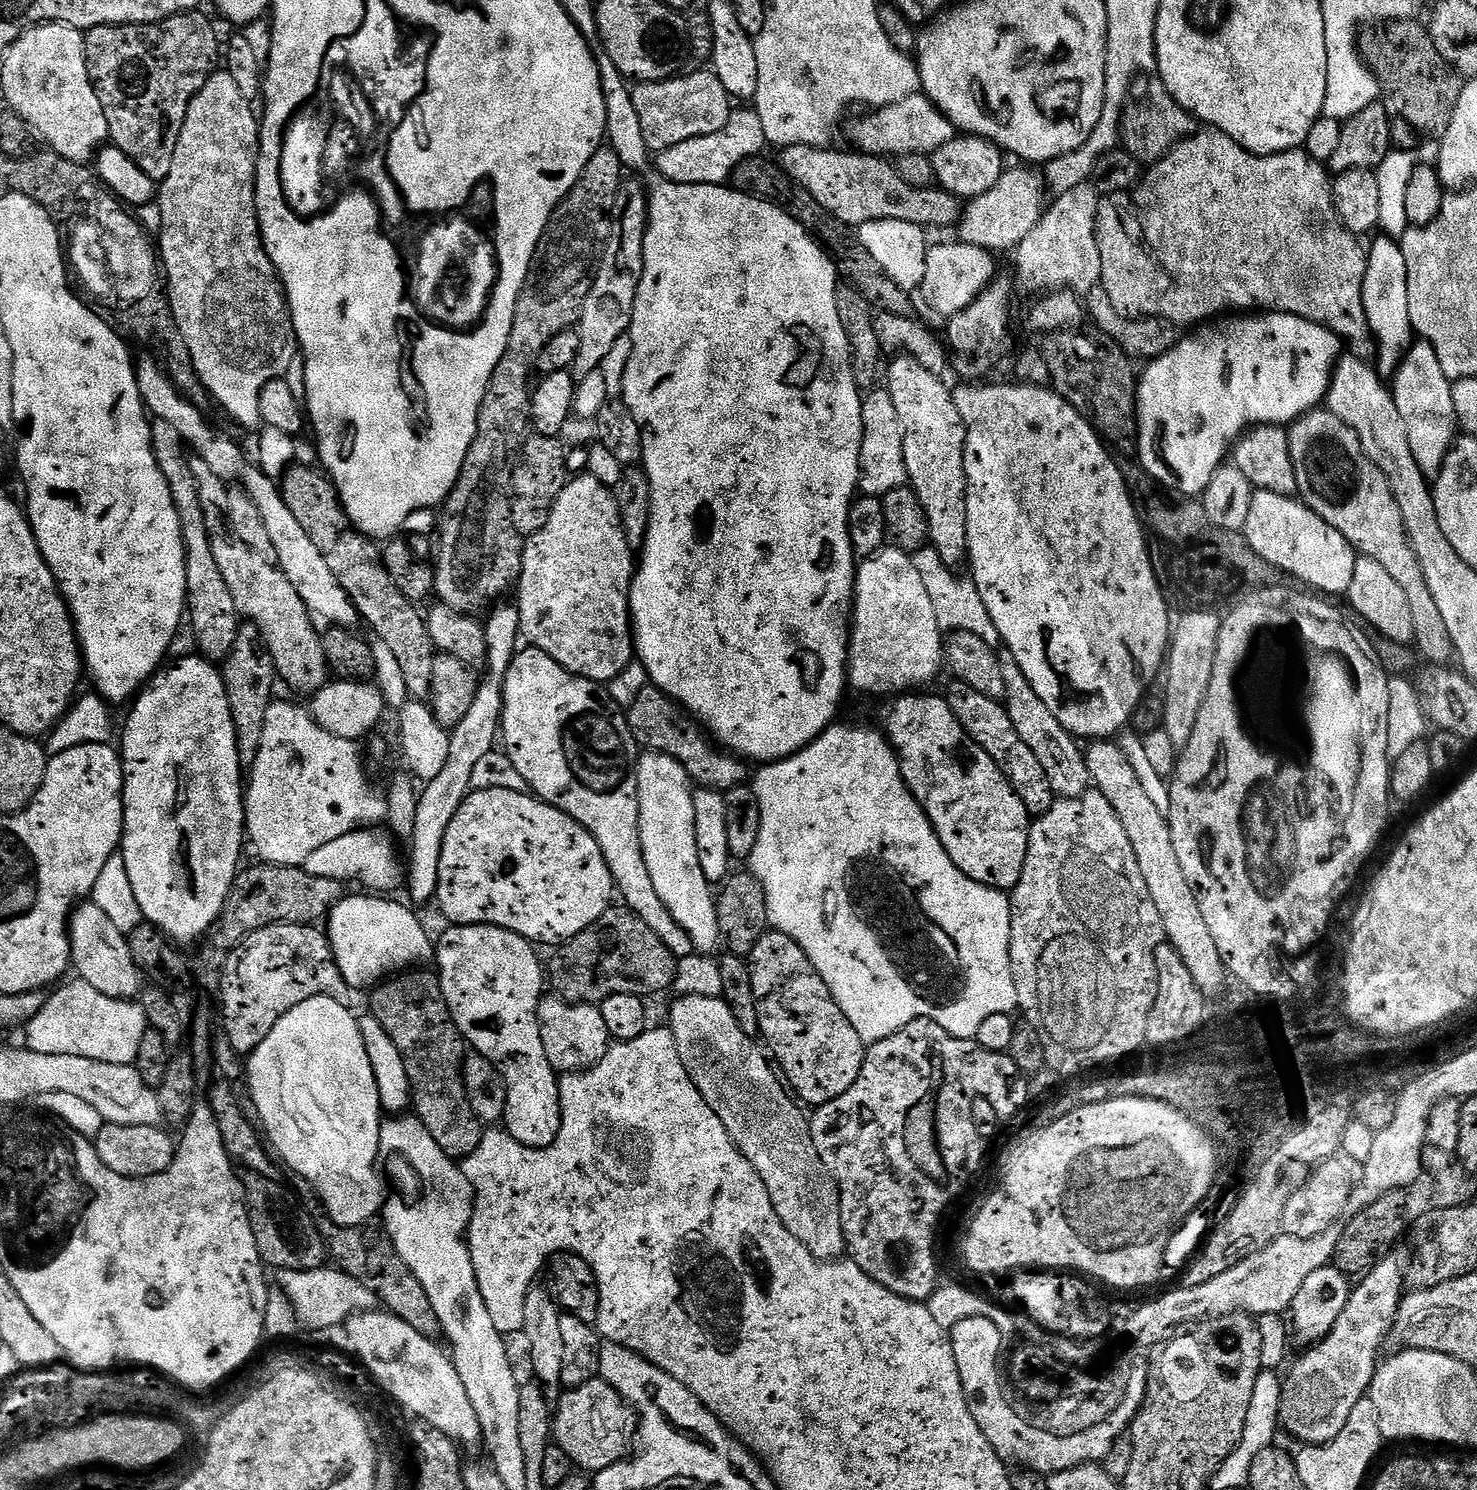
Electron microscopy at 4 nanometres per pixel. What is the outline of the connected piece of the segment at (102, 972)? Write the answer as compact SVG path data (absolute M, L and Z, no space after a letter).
M93 902L81 903L68 921L68 937L72 943L71 967L74 972L76 968L75 975L79 979L115 1000L132 1000L140 996L142 977L130 954L127 935L110 922L105 911Z

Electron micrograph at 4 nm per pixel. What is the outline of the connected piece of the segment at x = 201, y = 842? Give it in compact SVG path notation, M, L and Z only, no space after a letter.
M199 654L170 664L161 667L135 697L132 713L124 724L124 741L118 744L124 762L122 853L143 919L169 940L185 946L212 931L236 881L241 867L240 851L244 844L246 848L246 776L238 758L223 671Z

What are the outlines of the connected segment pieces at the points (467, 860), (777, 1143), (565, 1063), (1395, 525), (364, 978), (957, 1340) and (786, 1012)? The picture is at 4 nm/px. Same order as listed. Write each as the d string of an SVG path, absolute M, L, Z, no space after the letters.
M478 789L471 791L454 814L446 830L446 838L442 842L442 858L438 862L438 890L435 903L440 904L440 912L448 916L447 923L452 926L462 924L489 924L510 930L522 938L532 941L533 945L552 944L559 946L582 934L587 927L593 926L598 918L605 914L614 904L614 885L612 875L608 869L606 858L598 846L596 839L586 831L574 818L570 818L562 810L545 804L543 800L528 792L516 793L514 790Z
M681 996L673 1001L667 1023L678 1046L678 1058L682 1058L686 1074L690 1074L690 1082L698 1086L698 1094L702 1094L710 1110L714 1110L714 1114L722 1118L722 1126L726 1126L740 1153L748 1159L750 1166L754 1166L758 1178L762 1178L782 1226L786 1226L786 1230L790 1230L790 1234L794 1234L794 1238L798 1238L798 1242L802 1242L802 1246L806 1246L806 1250L810 1250L814 1258L822 1262L839 1261L846 1252L840 1222L840 1195L836 1185L824 1171L818 1150L814 1150L810 1120L806 1112L805 1116L803 1112L805 1109L790 1095L761 1045L753 1037L747 1036L742 1026L738 1026L734 1014L730 1014L730 1006L726 1006L721 997Z
M555 994L545 995L538 1006L538 1026L546 1058L550 1058L550 1066L558 1074L584 1072L608 1053L610 1037L606 1021L595 1004L569 1004Z
M1319 408L1307 412L1288 428L1290 438L1290 454L1294 461L1295 477L1298 479L1299 499L1318 514L1346 542L1350 542L1360 556L1374 558L1374 562L1381 564L1394 577L1394 582L1406 593L1410 605L1410 615L1414 621L1414 648L1419 659L1428 666L1448 666L1453 663L1456 651L1454 642L1446 630L1446 621L1430 595L1430 586L1426 586L1426 574L1422 574L1422 565L1418 562L1418 554L1410 546L1410 538L1406 534L1406 526L1402 522L1402 510L1398 510L1398 502L1394 502L1394 494L1390 490L1390 482L1378 466L1362 450L1362 442L1352 428L1326 408Z
M380 894L364 895L345 895L326 917L326 935L338 962L338 970L342 970L342 978L346 978L349 989L372 990L393 974L431 965L434 940L428 937L423 922L411 912L413 909L407 903L404 905L390 900L394 898L385 898Z
M982 1317L966 1318L952 1328L950 1339L954 1358L958 1362L958 1374L962 1378L966 1406L970 1414L974 1414L974 1422L978 1422L978 1430L986 1434L986 1442L990 1442L1000 1459L1009 1465L1016 1464L1012 1466L1019 1466L1030 1472L1051 1474L1082 1466L1086 1462L1103 1461L1104 1456L1110 1454L1110 1446L1114 1446L1116 1439L1131 1429L1133 1418L1144 1405L1148 1372L1134 1372L1128 1400L1124 1400L1120 1412L1112 1416L1110 1426L1096 1428L1096 1432L1088 1432L1088 1436L1076 1436L1076 1440L1052 1440L1052 1436L1044 1436L1044 1432L1032 1432L1032 1428L1024 1428L1024 1424L1020 1424L1020 1420L1016 1420L1016 1416L1012 1416L1008 1408L1004 1408L1004 1400L1000 1400L1000 1388L996 1388L996 1371L1002 1363L1002 1337L994 1322Z
M769 930L764 933L762 938L758 938L754 950L748 953L746 959L750 970L750 982L754 982L754 998L758 1006L760 1036L766 1048L766 1043L768 1043L767 1051L771 1053L774 1060L774 1055L776 1055L775 1063L778 1065L783 1079L790 1085L791 1091L805 1105L812 1104L811 1106L829 1104L834 1098L846 1094L846 1090L850 1090L850 1086L854 1086L854 1082L862 1070L866 1045L862 1042L862 1038L858 1038L854 1026L850 1026L846 1014L842 1014L838 1002L834 1002L826 982L822 982L818 970L814 970L810 958L806 958L806 954L802 950L802 946L798 946L798 942L794 942L794 938L790 938L786 934Z

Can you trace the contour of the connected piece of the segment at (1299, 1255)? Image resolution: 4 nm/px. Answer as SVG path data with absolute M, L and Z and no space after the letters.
M1334 1227L1318 1234L1314 1238L1294 1238L1281 1234L1272 1244L1261 1252L1254 1253L1247 1260L1242 1260L1226 1270L1224 1274L1210 1279L1200 1286L1178 1286L1173 1292L1165 1294L1161 1300L1144 1302L1139 1305L1143 1312L1156 1314L1158 1318L1152 1330L1166 1330L1168 1314L1170 1324L1178 1328L1180 1325L1199 1323L1208 1319L1223 1319L1241 1312L1253 1318L1272 1316L1275 1312L1287 1313L1294 1302L1294 1294L1302 1287L1302 1282L1314 1274L1314 1270L1322 1270L1333 1263L1340 1228Z

